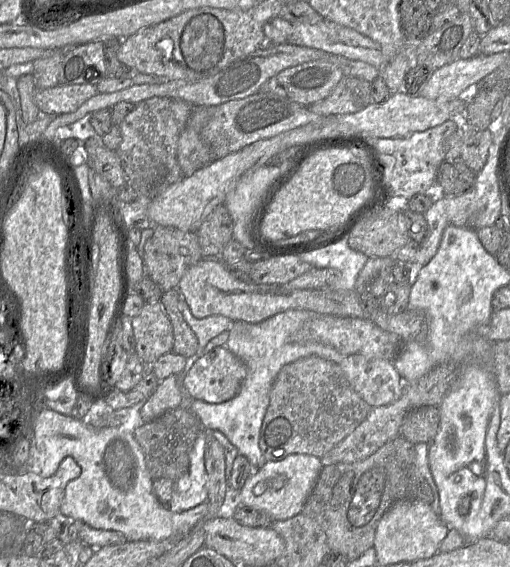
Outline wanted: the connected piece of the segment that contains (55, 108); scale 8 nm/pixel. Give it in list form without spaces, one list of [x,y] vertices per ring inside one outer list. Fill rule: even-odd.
[[[58,85],[39,89],[34,101],[42,114],[57,116],[76,111],[84,102],[98,94],[96,85]]]

